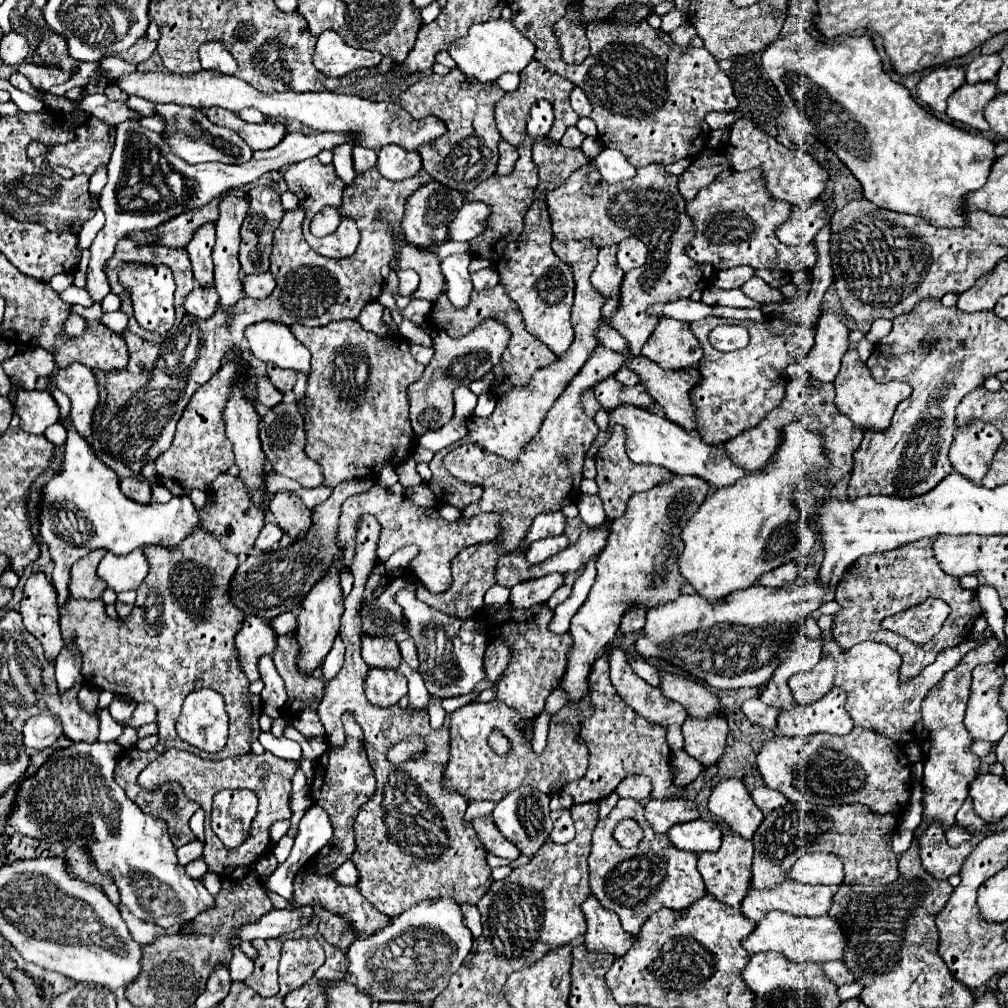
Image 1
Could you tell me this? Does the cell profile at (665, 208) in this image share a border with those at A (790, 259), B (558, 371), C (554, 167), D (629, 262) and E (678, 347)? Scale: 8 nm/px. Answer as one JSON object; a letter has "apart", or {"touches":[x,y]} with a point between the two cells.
{"A":{"touches":[692,238]},"B":{"touches":[576,240]},"C":{"touches":[566,178]},"D":{"touches":[645,246]},"E":{"touches":[649,336]}}

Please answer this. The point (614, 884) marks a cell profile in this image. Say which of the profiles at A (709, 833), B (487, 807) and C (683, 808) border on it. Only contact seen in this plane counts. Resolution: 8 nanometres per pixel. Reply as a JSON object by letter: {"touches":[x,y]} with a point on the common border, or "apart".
{"A":{"touches":[677,847]},"B":"apart","C":{"touches":[649,825]}}

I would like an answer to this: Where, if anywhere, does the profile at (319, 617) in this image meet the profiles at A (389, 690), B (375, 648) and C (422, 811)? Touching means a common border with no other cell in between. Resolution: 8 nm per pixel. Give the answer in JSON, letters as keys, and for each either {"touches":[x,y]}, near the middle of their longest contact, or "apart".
{"A":"apart","B":"apart","C":{"touches":[341,616]}}

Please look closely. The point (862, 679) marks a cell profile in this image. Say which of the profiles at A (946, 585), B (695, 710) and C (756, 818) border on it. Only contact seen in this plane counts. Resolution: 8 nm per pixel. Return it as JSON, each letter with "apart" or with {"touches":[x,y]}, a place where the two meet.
{"A":{"touches":[898,654]},"B":"apart","C":"apart"}

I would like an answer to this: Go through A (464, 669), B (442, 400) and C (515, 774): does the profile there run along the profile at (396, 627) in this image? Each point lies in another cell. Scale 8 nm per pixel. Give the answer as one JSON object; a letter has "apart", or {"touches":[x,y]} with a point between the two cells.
{"A":{"touches":[401,605]},"B":"apart","C":"apart"}

